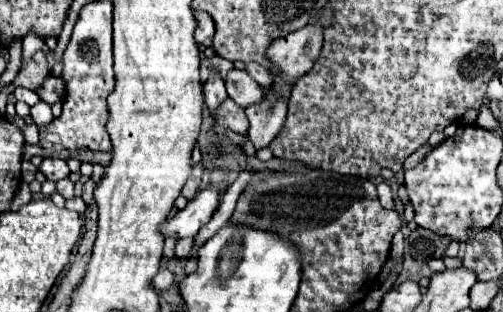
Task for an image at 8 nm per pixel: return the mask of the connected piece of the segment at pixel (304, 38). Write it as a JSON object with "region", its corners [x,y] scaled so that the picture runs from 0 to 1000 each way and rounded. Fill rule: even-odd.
{"region":[[[624,58],[616,83],[604,83],[584,109],[569,109],[569,122],[545,128],[537,160],[529,160],[529,179],[549,205],[553,224],[561,224],[569,256],[584,269],[632,192],[636,154],[640,83],[632,83],[632,58]]]}

